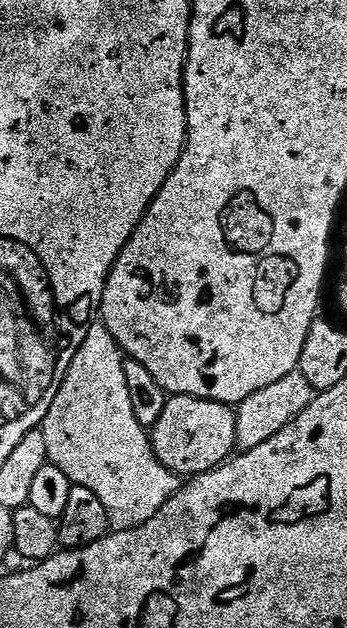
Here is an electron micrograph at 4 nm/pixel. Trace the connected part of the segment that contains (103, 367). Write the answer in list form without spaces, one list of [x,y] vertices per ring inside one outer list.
[[[94,323],[90,325],[87,335],[79,347],[79,351],[75,351],[75,359],[71,359],[71,367],[67,371],[67,375],[63,379],[63,383],[59,387],[59,391],[55,395],[51,407],[47,411],[43,424],[40,426],[43,435],[47,439],[49,464],[59,467],[59,471],[63,471],[63,475],[67,475],[67,479],[73,486],[87,487],[91,491],[95,491],[95,495],[99,495],[103,507],[107,507],[109,523],[114,530],[134,529],[135,527],[139,527],[145,523],[147,519],[154,517],[159,511],[159,507],[163,507],[163,503],[167,503],[167,499],[171,499],[171,495],[177,492],[179,488],[179,478],[177,474],[170,471],[167,467],[163,467],[163,463],[159,463],[146,426],[141,425],[139,419],[135,419],[135,410],[131,408],[131,395],[127,391],[127,375],[123,375],[123,367],[125,366],[126,360],[125,354],[121,352],[121,348],[117,345],[117,340],[111,335],[111,331],[107,331],[107,327],[103,323]]]

